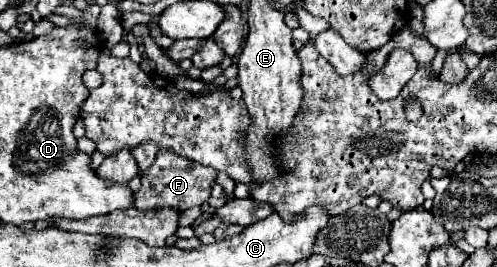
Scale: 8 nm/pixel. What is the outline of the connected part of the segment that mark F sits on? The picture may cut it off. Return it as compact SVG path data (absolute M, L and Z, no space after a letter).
M160 148L154 166L142 174L142 188L134 192L134 208L152 210L158 206L174 206L178 210L188 210L192 206L202 206L210 198L212 184L216 182L217 170L188 160L176 153Z

